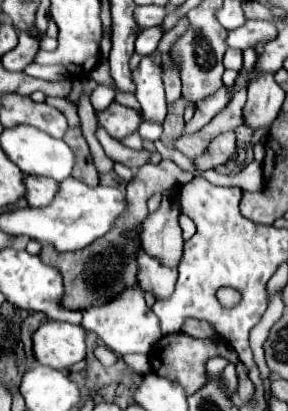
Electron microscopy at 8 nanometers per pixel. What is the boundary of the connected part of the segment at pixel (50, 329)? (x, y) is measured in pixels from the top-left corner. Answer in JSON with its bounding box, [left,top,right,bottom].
[33,321,85,371]

